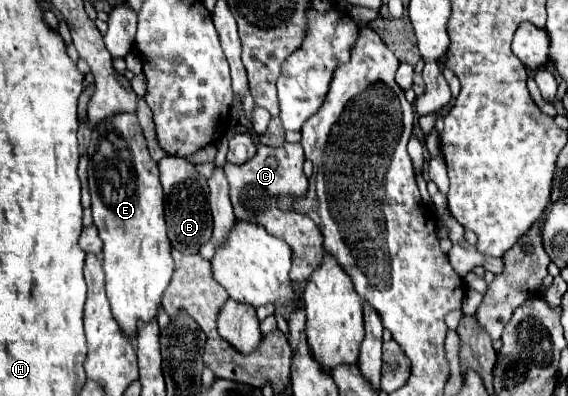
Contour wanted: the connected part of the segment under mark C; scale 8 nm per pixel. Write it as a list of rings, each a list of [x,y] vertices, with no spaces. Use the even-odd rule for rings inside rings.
[[[284,143],[280,147],[268,147],[258,145],[256,155],[242,165],[226,163],[224,173],[230,183],[230,199],[234,205],[234,215],[238,219],[246,221],[258,221],[266,227],[266,231],[282,241],[288,243],[292,249],[292,269],[290,269],[290,281],[302,283],[312,277],[312,271],[320,267],[324,251],[322,251],[322,233],[318,231],[316,223],[298,213],[284,213],[276,205],[278,195],[292,195],[302,197],[308,189],[308,179],[302,171],[304,163],[304,151],[300,143]]]

